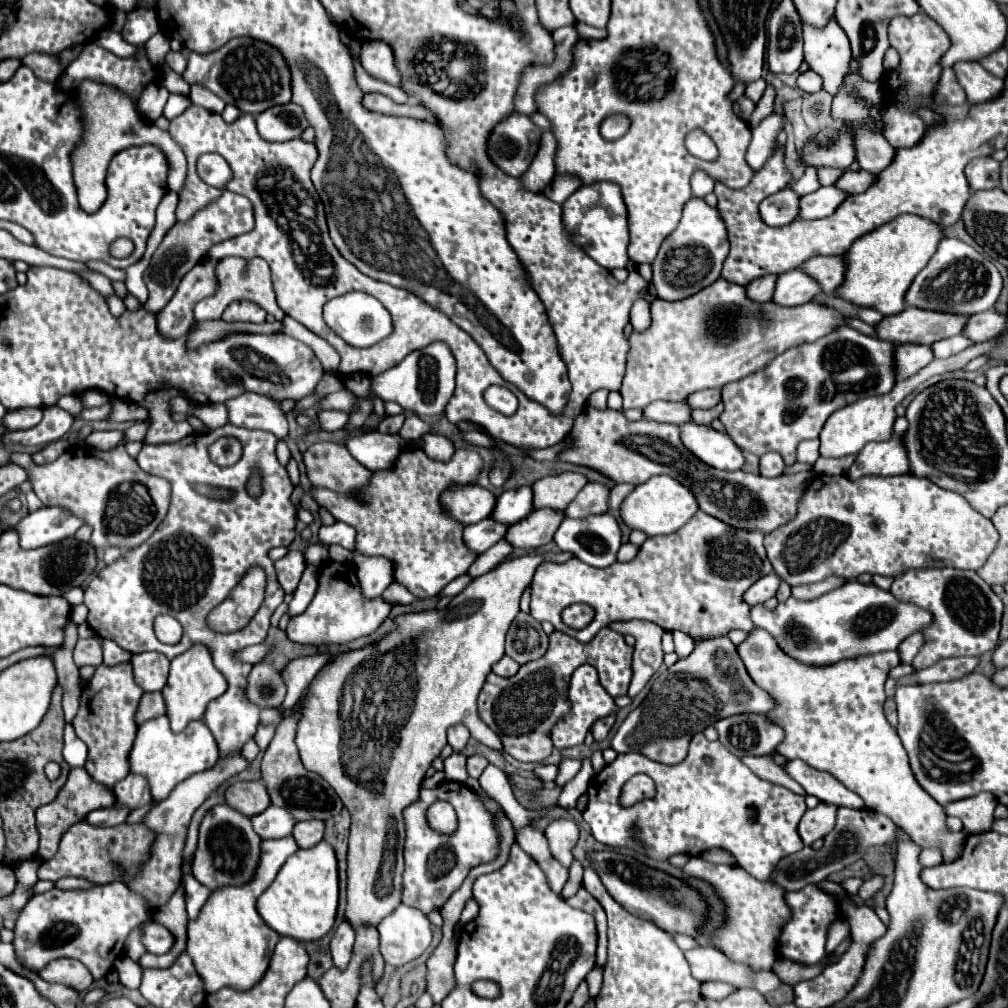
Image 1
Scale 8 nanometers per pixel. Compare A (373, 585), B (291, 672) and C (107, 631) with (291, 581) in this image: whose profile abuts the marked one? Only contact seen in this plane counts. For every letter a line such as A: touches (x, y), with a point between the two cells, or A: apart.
A: apart
B: apart
C: touches (277, 578)

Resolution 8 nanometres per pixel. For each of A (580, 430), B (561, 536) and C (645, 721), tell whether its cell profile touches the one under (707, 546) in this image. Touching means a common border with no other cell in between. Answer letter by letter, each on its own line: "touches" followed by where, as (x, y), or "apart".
A: touches (730, 524)
B: touches (591, 566)
C: touches (715, 637)

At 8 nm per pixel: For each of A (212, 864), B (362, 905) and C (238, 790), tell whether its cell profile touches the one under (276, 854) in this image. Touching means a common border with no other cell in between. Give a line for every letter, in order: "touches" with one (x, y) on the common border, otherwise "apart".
A: touches (248, 882)
B: apart
C: apart

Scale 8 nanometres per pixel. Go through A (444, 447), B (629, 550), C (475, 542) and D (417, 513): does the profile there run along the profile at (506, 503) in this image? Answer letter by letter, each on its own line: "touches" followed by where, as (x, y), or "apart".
A: apart
B: apart
C: touches (499, 521)
D: apart

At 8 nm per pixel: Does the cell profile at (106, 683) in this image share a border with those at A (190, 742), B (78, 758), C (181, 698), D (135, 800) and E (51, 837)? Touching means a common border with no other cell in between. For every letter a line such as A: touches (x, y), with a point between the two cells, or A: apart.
A: touches (131, 749)
B: touches (82, 741)
C: apart
D: touches (121, 778)
E: touches (96, 780)

